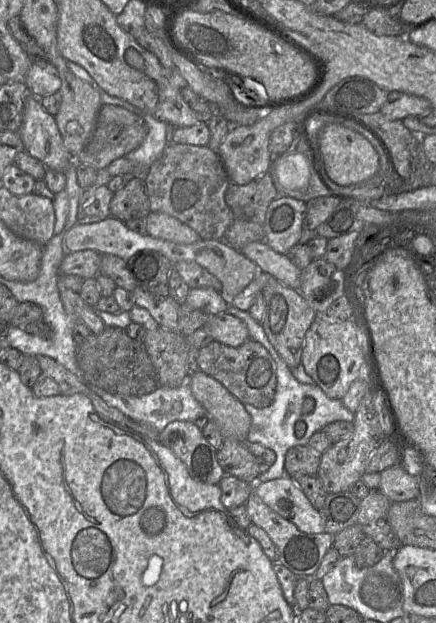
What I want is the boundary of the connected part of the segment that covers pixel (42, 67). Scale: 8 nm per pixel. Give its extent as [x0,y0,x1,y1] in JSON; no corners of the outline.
[24,61,61,98]

